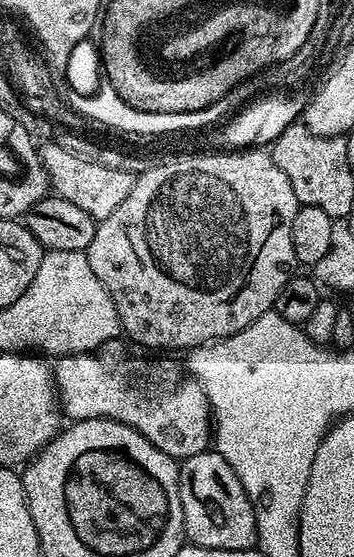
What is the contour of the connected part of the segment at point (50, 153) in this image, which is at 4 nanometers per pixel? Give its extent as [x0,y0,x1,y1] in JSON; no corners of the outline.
[40,141,135,221]

